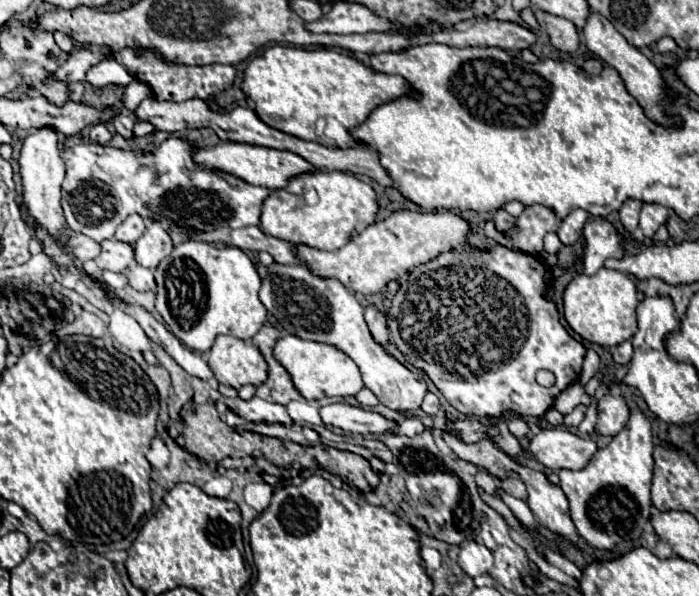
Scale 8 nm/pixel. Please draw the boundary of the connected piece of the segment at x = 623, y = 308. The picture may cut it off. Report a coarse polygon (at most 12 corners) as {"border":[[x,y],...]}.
{"border":[[602,267],[576,275],[564,317],[586,341],[636,333],[634,281]]}

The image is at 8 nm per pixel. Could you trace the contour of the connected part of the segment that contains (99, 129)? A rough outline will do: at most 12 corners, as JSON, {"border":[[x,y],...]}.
{"border":[[102,123],[92,127],[90,139],[106,145],[112,141],[110,133]]}

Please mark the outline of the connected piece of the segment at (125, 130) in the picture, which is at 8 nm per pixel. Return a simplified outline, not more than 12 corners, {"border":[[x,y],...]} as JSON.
{"border":[[120,113],[112,119],[116,131],[132,137],[132,117]]}

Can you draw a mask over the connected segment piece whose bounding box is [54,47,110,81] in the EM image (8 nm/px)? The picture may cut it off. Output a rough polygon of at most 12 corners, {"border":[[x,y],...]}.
{"border":[[108,47],[76,49],[54,79],[84,81],[86,71],[108,57]]}

